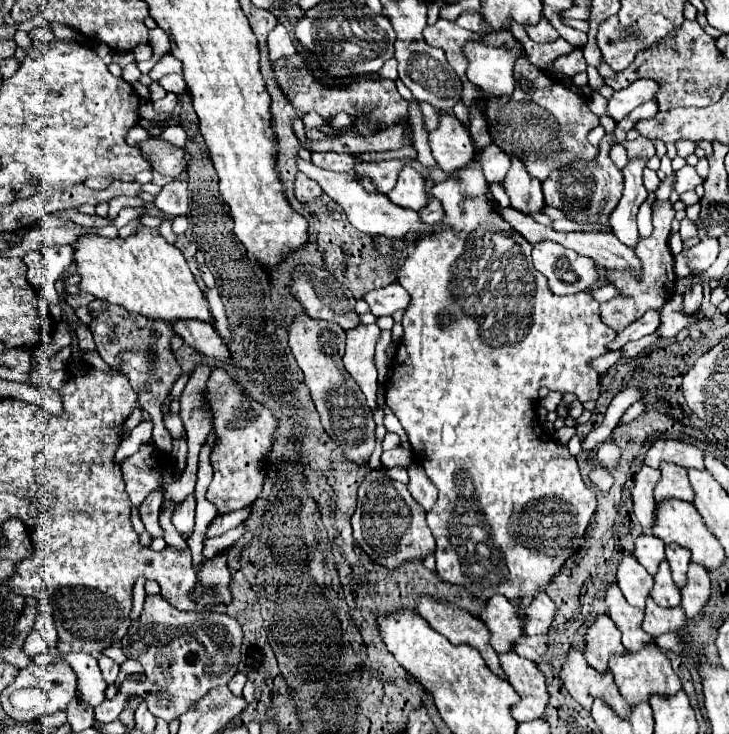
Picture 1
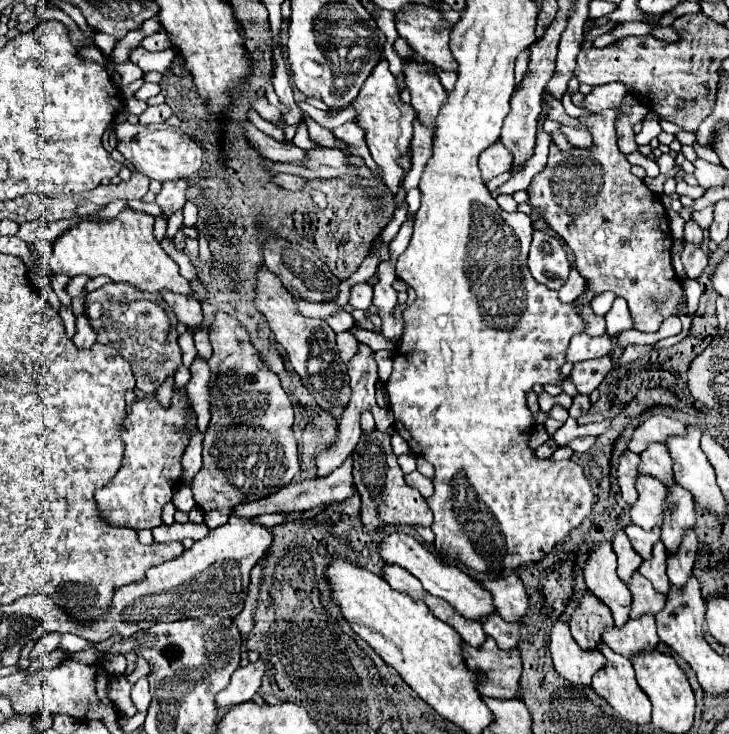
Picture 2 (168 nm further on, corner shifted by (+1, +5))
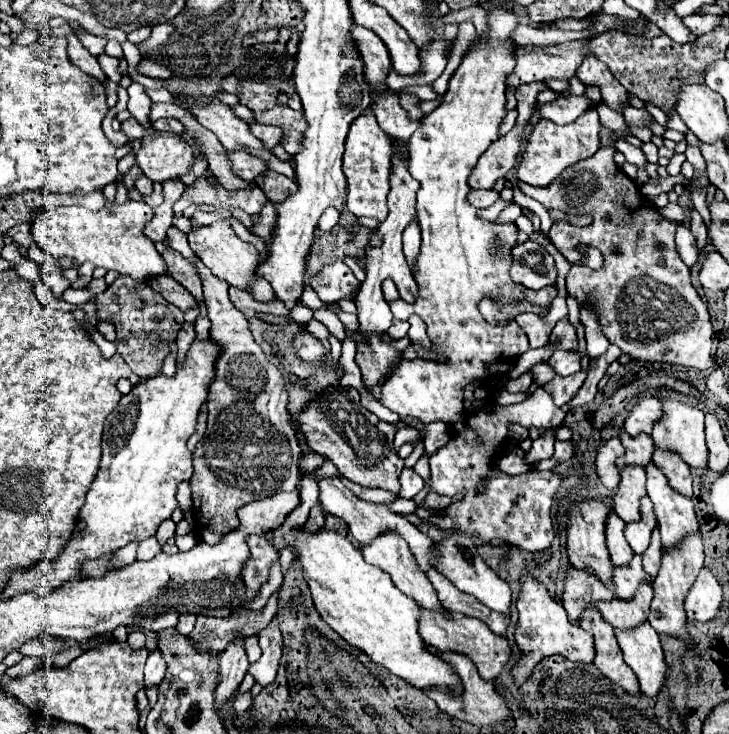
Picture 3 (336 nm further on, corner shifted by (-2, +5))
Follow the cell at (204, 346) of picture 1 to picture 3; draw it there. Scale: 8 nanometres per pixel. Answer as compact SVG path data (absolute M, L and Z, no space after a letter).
M167 274L151 278L151 280L147 280L147 284L149 284L153 290L159 290L161 296L163 296L169 304L177 306L177 308L183 310L183 312L189 310L189 308L193 308L193 306L197 306L197 300L195 300L177 280L173 280L173 278L167 276Z

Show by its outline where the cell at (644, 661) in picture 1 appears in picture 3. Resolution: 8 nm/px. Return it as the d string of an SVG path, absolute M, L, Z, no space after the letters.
M647 576L629 600L621 598L613 598L609 602L601 600L597 602L597 610L613 628L635 628L635 624L647 620L651 600L653 600L653 586Z

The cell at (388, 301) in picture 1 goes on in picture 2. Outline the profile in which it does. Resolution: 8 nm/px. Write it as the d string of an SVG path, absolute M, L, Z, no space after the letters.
M356 284L352 288L350 304L358 310L368 310L372 306L372 298L374 298L374 288L370 284Z

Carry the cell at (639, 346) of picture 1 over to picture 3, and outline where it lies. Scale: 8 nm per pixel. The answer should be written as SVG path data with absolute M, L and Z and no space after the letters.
M583 370L575 372L571 376L565 376L565 378L555 376L551 382L547 382L543 386L543 390L551 394L551 398L553 398L553 402L557 406L563 406L565 402L569 402L577 394L577 390L581 388L581 384L585 382L585 376L587 376L587 372L583 372Z

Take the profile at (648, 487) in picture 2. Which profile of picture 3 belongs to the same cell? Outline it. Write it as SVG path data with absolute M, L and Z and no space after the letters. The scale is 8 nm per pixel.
M625 466L621 470L621 482L613 496L613 512L623 518L623 522L639 520L639 498L645 496L645 476L641 466Z

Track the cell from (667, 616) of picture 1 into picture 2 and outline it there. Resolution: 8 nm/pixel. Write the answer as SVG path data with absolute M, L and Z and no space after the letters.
M636 572L636 576L632 576L632 584L628 588L632 592L630 618L640 618L644 614L658 614L666 606L666 596L656 592L652 588L650 580L640 576L638 572Z

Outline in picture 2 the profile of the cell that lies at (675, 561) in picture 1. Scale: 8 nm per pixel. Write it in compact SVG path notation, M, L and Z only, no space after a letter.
M676 484L676 488L670 488L672 496L668 498L668 516L664 518L662 526L662 542L668 550L668 554L678 552L684 536L694 528L696 524L696 512L692 504L690 492L684 492Z

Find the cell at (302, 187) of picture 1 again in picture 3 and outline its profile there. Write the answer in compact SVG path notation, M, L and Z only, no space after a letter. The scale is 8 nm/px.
M263 172L255 178L255 184L265 192L267 200L273 204L283 202L287 196L291 196L291 192L295 192L295 182L283 174L277 172Z

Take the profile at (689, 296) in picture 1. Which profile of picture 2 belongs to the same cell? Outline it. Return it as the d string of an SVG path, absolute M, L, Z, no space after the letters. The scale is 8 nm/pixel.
M686 242L686 248L682 252L682 264L684 264L686 276L692 280L698 280L702 276L704 268L708 266L708 260L706 260L704 252L700 250L700 246Z

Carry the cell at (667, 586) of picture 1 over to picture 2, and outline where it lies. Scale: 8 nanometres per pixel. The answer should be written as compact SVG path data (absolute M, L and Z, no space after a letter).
M662 542L654 544L654 552L652 552L652 560L642 562L640 566L640 574L646 576L652 586L656 588L656 592L660 594L668 594L670 590L670 580L666 576L666 548Z

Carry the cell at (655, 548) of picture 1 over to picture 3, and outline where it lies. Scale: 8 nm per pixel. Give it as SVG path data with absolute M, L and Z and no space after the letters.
M647 496L641 498L639 512L641 512L641 518L637 522L625 524L625 538L627 538L629 546L633 548L633 552L645 552L647 550L647 544L651 540L651 528L657 526L657 522L653 518L655 516L653 506L651 506L651 500Z

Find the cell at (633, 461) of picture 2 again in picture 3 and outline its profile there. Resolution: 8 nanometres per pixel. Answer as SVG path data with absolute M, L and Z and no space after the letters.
M609 438L601 446L597 446L595 472L601 484L609 490L615 490L619 486L619 468L615 466L615 458L621 454L623 454L623 446L617 438Z

